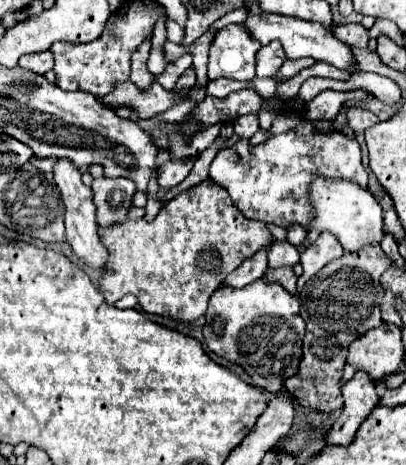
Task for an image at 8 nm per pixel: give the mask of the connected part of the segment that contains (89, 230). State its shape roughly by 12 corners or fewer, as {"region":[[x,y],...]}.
{"region":[[71,159],[53,173],[65,205],[67,243],[91,269],[103,271],[93,191]]}

